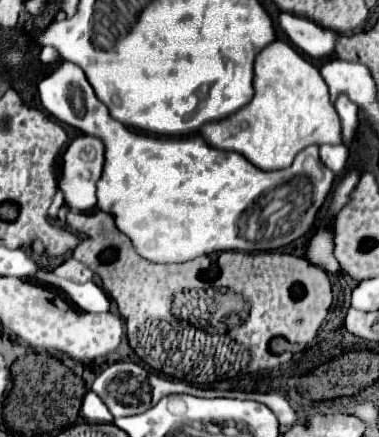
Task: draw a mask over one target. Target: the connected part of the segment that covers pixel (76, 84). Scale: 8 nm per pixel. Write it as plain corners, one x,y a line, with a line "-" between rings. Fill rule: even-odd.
63,61
39,83
41,105
59,121
81,129
87,135
95,135
105,143
105,167
103,175
97,181
97,207
115,217
117,227
133,241
137,253
153,263
183,263
199,255
211,255
219,251
277,251
287,247
295,239
313,231
315,217
323,207
327,195
331,193
335,175
319,161
317,147
307,147
301,151
291,167
281,171
261,171
253,167
239,153
227,153
209,147
199,135
189,139
161,139
145,137
129,131
125,125
109,117
107,107
95,97
91,83
87,81
81,67
71,61
-
283,183
283,197
277,195
-
269,207
281,207
281,213
271,213
-
259,211
261,215
253,217
-
247,221
253,223
253,231
247,231

